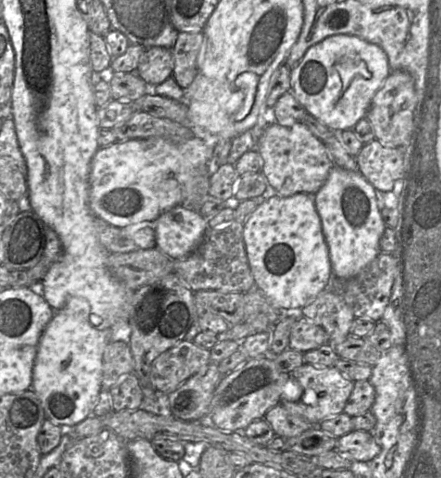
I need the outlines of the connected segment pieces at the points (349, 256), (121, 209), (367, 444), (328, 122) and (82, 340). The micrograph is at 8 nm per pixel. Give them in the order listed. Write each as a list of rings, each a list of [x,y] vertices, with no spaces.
[[[333,166],[324,185],[311,197],[321,219],[323,235],[329,250],[332,277],[350,279],[358,275],[381,252],[380,239],[386,228],[377,206],[375,188],[357,170],[348,171]]]
[[[160,137],[116,141],[108,147],[99,148],[94,155],[89,174],[89,204],[94,215],[101,221],[123,228],[140,222],[155,222],[165,211],[178,206],[188,206],[200,174],[206,173],[213,156],[213,149],[201,139],[193,137],[175,143]]]
[[[353,430],[337,439],[335,450],[352,461],[370,462],[381,448],[370,432]]]
[[[334,35],[329,36],[322,40],[321,42],[311,46],[301,61],[297,64],[296,67],[291,69],[291,92],[293,93],[295,99],[300,103],[300,105],[314,118],[318,119],[324,125],[334,132],[343,132],[344,130],[351,130],[357,124],[357,122],[366,117],[368,108],[371,104],[371,101],[376,94],[376,92],[382,87],[385,79],[390,73],[390,67],[388,63],[388,57],[384,50],[373,43],[367,42],[354,35]]]
[[[70,297],[66,305],[55,311],[52,320],[44,329],[38,342],[32,373],[31,389],[36,393],[45,412],[46,419],[66,431],[92,415],[101,392],[103,353],[110,342],[109,331],[98,330],[90,323],[89,302],[81,297]]]

